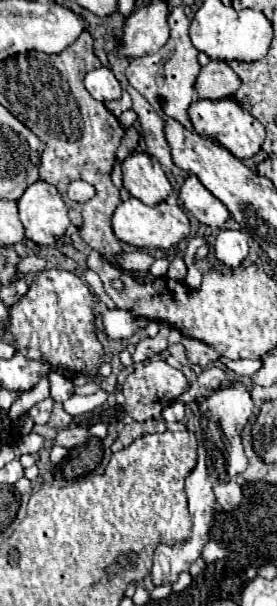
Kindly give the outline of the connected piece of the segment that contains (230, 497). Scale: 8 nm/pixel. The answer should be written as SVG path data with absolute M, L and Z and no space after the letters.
M234 481L224 483L224 485L216 485L214 487L214 495L216 495L218 505L224 511L234 511L240 505L240 501L242 501L242 489Z

